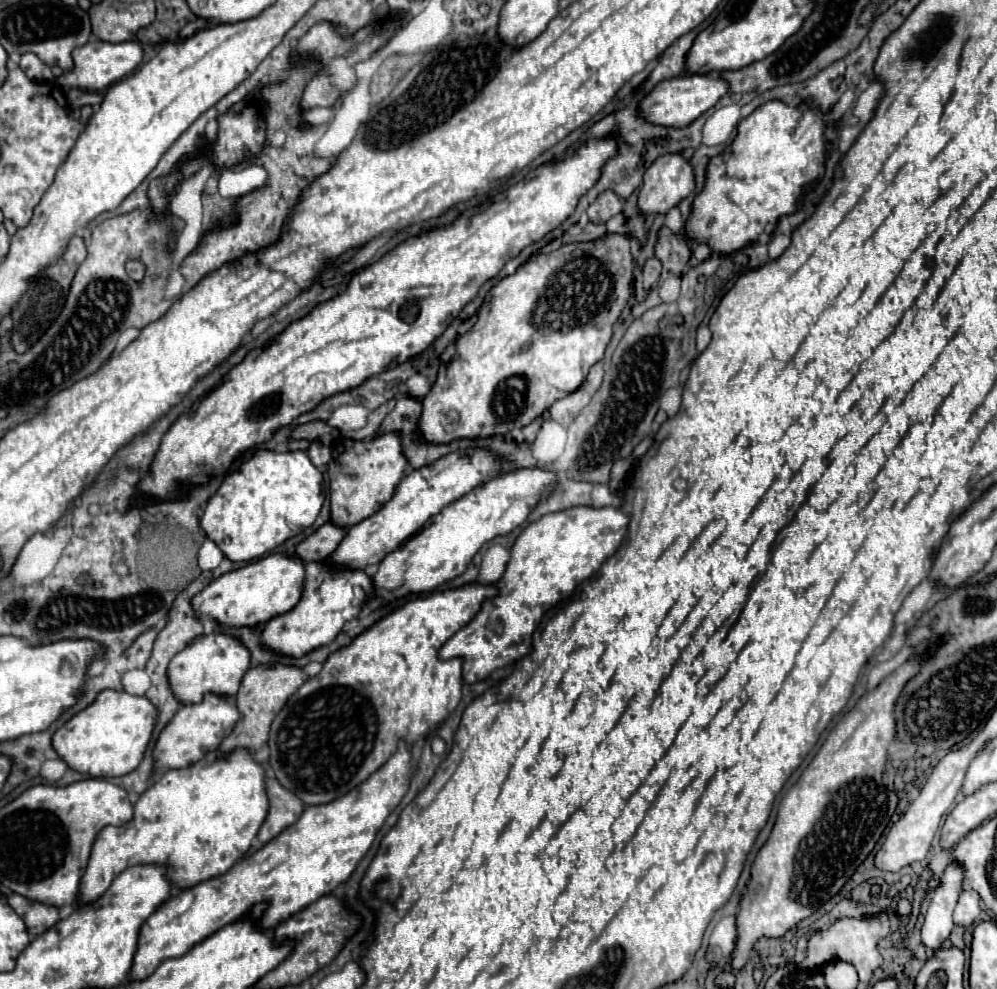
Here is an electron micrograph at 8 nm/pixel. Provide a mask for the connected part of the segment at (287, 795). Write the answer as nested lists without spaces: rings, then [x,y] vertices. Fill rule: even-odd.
[[[273,777],[267,779],[267,795],[269,795],[269,813],[257,835],[261,843],[275,839],[275,835],[279,835],[291,823],[295,823],[307,807],[293,791],[287,791]]]

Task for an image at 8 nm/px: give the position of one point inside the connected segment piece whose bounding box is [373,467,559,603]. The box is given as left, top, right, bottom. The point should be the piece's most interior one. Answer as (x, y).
(442, 551)

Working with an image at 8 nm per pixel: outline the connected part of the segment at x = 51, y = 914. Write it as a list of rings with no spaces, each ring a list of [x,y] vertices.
[[[11,893],[7,897],[7,903],[13,907],[13,911],[25,921],[27,931],[31,937],[41,935],[43,931],[47,931],[49,927],[53,927],[59,921],[59,909],[45,905],[45,903],[35,903],[29,901],[23,895]]]

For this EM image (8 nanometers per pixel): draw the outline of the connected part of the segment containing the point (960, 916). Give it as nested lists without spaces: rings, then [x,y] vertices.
[[[961,891],[957,907],[955,907],[955,925],[961,927],[971,927],[981,913],[981,905],[979,905],[979,895],[975,891]]]

